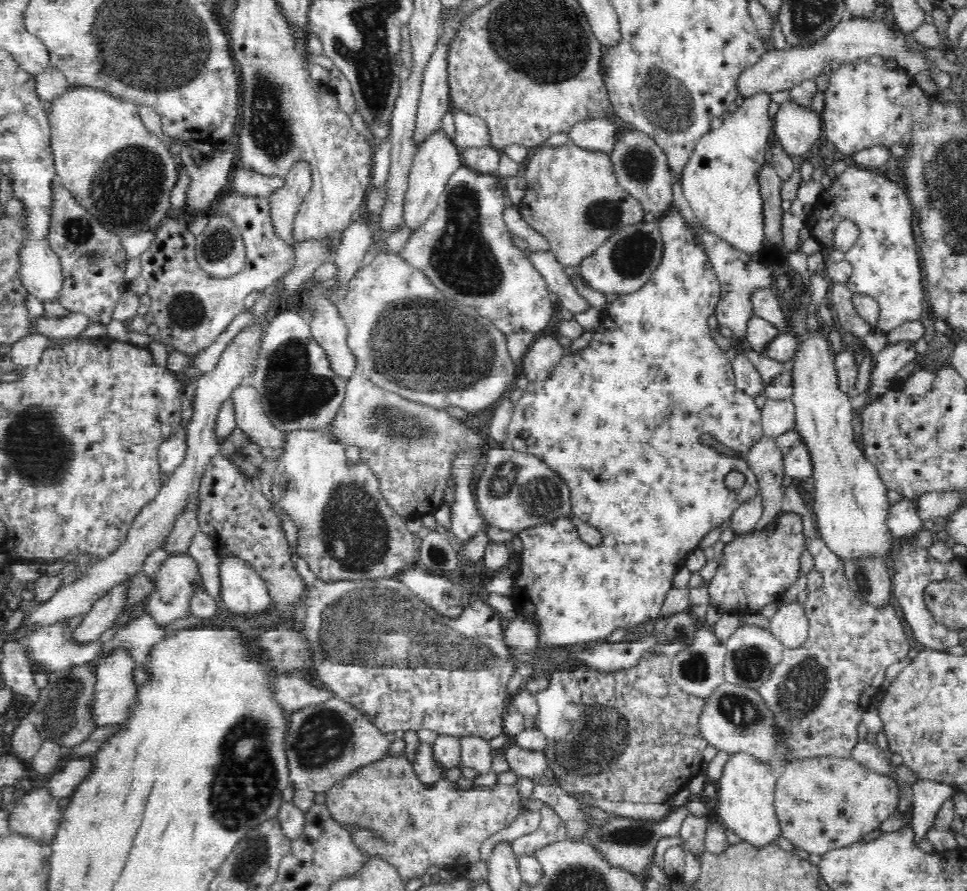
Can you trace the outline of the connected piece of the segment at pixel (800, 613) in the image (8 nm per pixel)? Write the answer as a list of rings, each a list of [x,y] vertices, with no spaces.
[[[798,602],[778,607],[770,618],[769,632],[784,646],[784,649],[802,649],[809,638],[809,624],[804,608]]]

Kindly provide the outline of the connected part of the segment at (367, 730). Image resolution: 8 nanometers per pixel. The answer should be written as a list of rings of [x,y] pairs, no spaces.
[[[339,697],[286,712],[286,715],[282,748],[289,780],[298,789],[326,793],[334,783],[386,756],[391,743],[365,714]]]

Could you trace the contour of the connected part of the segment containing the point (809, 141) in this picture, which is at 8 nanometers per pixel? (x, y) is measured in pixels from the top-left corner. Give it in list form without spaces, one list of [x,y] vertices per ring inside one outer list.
[[[788,101],[780,104],[773,119],[773,134],[788,155],[802,156],[820,138],[822,124],[821,116],[811,107]]]

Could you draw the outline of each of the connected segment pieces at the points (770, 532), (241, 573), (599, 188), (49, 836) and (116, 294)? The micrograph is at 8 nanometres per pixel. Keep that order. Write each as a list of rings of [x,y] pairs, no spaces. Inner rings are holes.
[[[783,508],[764,530],[735,535],[719,554],[717,574],[707,579],[711,605],[721,612],[744,614],[775,602],[779,594],[799,578],[799,556],[806,551],[804,537],[802,515],[787,508]]]
[[[220,556],[221,598],[226,610],[236,618],[252,618],[271,607],[266,585],[258,579],[250,565],[231,556]]]
[[[568,143],[554,148],[542,145],[523,164],[522,176],[527,187],[518,205],[519,213],[532,229],[548,240],[552,254],[564,267],[578,268],[579,262],[612,234],[643,222],[645,212],[642,205],[618,186],[611,168],[608,154],[588,153]]]
[[[46,785],[32,788],[13,804],[10,810],[10,830],[42,845],[52,846],[63,810],[58,799],[50,795]]]
[[[56,180],[49,186],[50,226],[45,241],[50,250],[57,254],[63,274],[62,292],[57,301],[70,312],[77,312],[89,322],[108,325],[116,302],[128,286],[126,268],[128,251],[123,238],[107,230]]]

